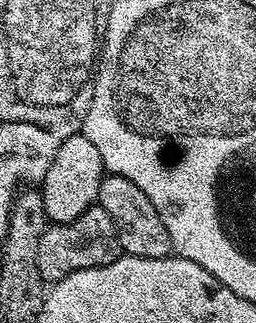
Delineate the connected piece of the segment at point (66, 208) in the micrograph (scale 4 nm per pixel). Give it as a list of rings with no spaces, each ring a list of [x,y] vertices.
[[[81,132],[64,140],[64,144],[60,144],[48,172],[42,177],[40,183],[47,219],[51,223],[76,220],[76,216],[80,216],[86,209],[97,203],[103,177],[100,152],[96,152],[92,140],[88,140]]]

